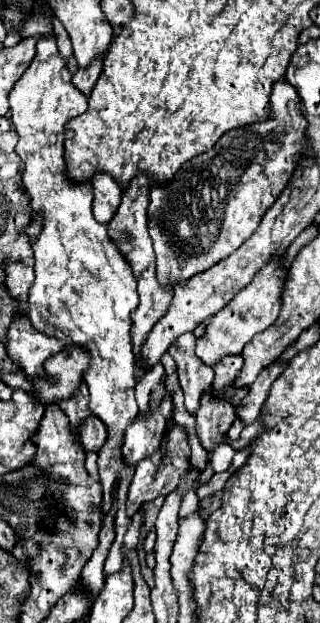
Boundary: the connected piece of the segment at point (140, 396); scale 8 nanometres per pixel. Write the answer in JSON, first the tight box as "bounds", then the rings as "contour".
{"bounds":[135,363,165,415],"contour":[[[162,363],[156,364],[135,386],[135,398],[140,415],[143,415],[149,407],[149,396],[152,389],[164,377],[165,370]]]}

